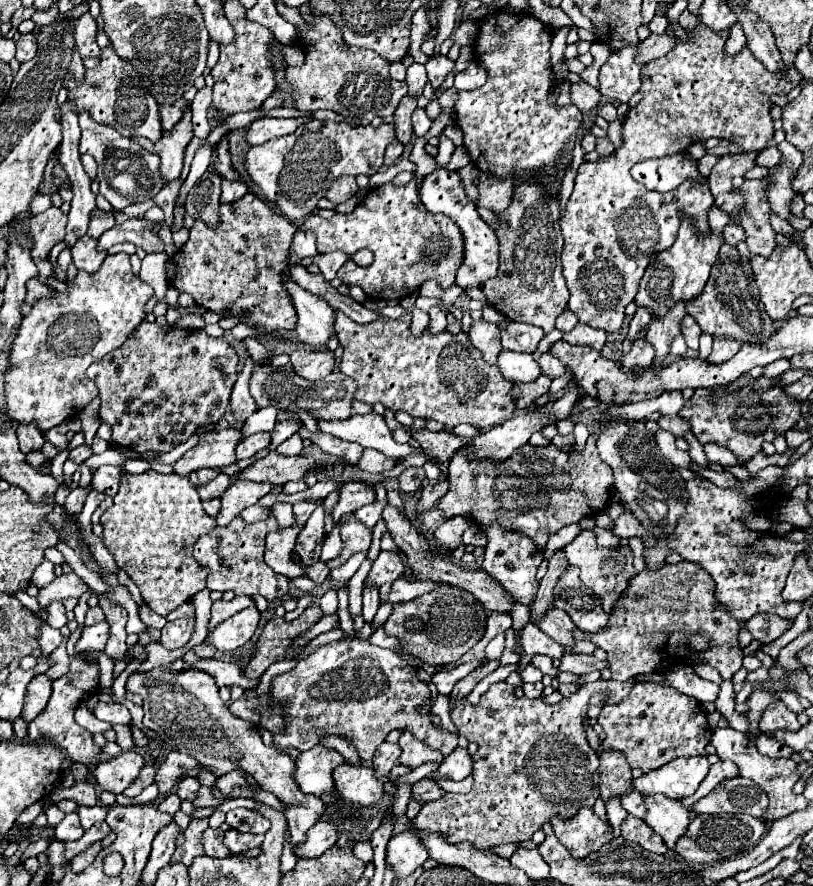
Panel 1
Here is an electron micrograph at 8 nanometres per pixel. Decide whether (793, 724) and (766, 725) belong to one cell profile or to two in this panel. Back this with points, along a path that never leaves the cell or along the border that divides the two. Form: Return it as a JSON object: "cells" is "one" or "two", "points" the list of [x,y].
{"cells":"one","points":[[782,712]]}

